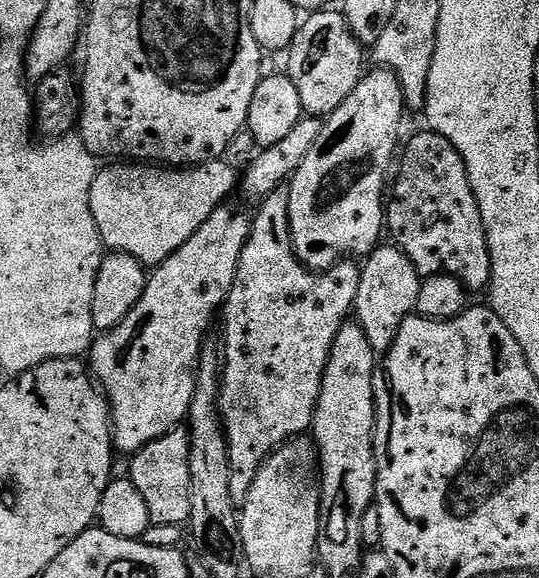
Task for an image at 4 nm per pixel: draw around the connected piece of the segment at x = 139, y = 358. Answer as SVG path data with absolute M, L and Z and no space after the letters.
M232 201L225 202L218 209L214 209L214 213L210 213L210 217L206 217L206 221L202 225L202 229L198 229L198 233L194 233L194 237L190 237L190 241L186 241L186 245L182 245L170 257L166 257L166 261L162 261L148 276L148 288L142 293L142 297L138 301L138 305L134 305L134 309L130 309L130 313L119 323L114 329L103 332L93 342L90 348L90 371L94 376L95 382L102 388L103 394L106 396L110 404L110 414L112 416L112 441L117 452L125 451L128 457L136 454L146 445L150 445L150 441L158 441L158 437L162 437L166 433L177 430L187 420L188 411L192 407L192 398L196 392L196 376L200 369L200 356L205 350L204 334L208 331L208 326L212 323L212 318L217 318L218 312L223 308L224 301L227 299L230 289L234 285L234 277L238 273L238 261L242 261L242 249L246 249L246 241L250 237L250 229L252 228L252 215L249 212L239 211L232 204Z

